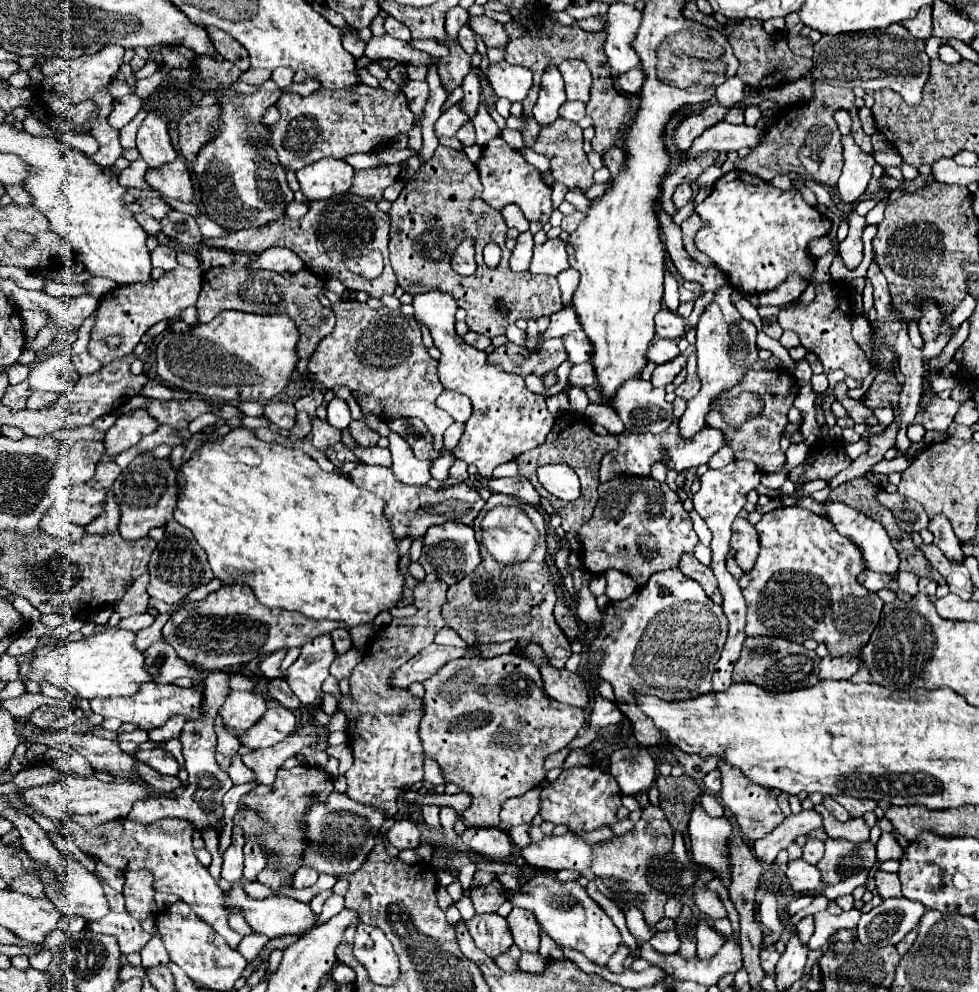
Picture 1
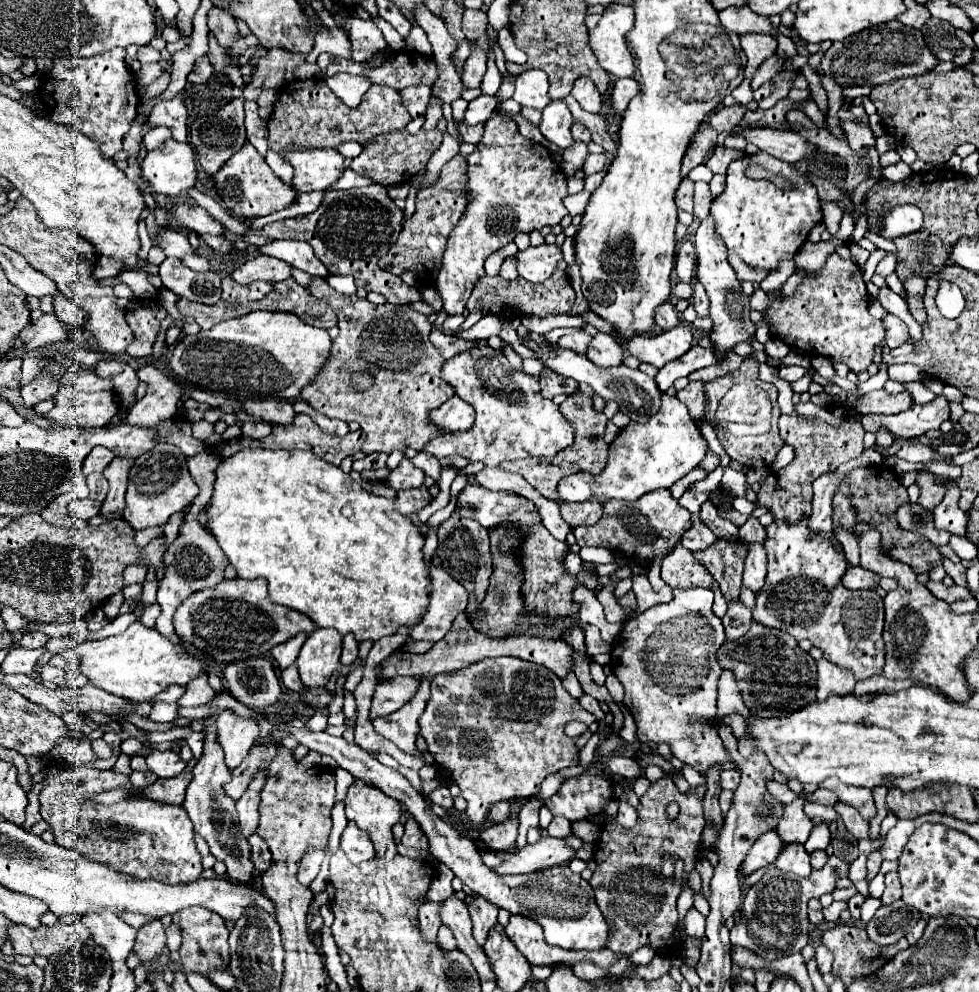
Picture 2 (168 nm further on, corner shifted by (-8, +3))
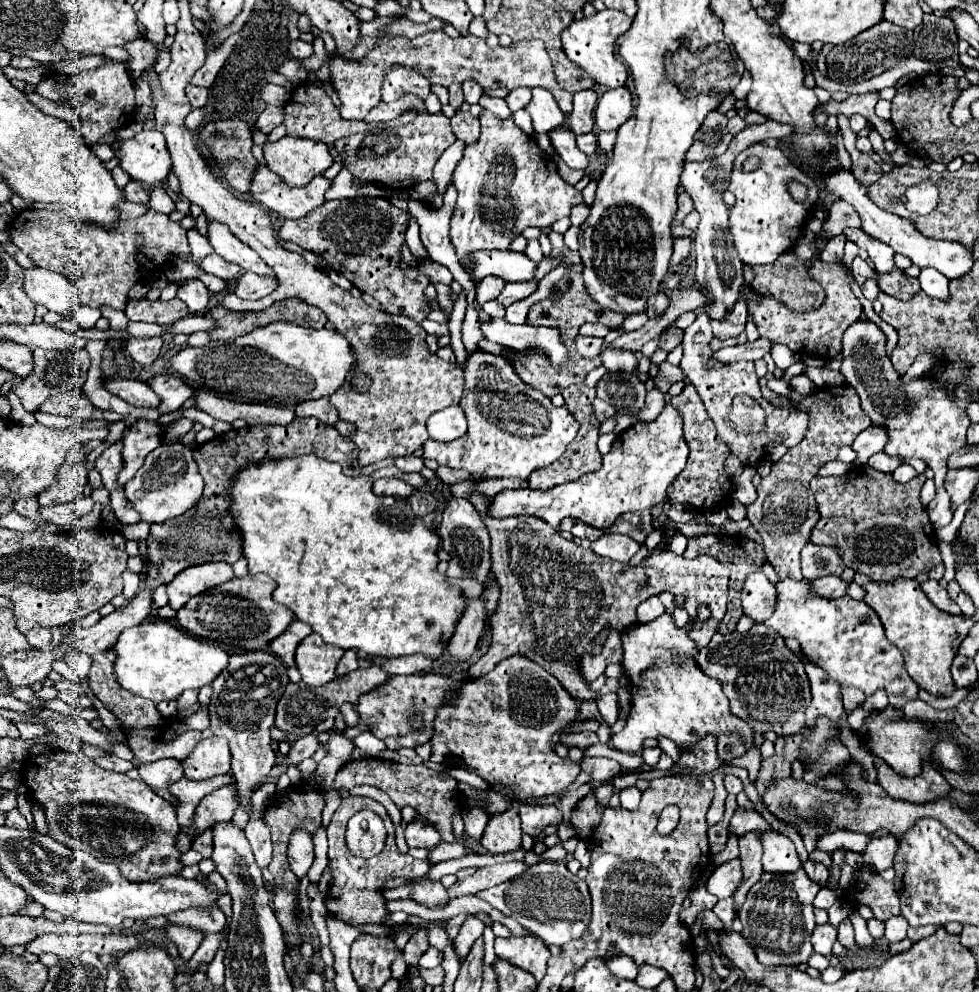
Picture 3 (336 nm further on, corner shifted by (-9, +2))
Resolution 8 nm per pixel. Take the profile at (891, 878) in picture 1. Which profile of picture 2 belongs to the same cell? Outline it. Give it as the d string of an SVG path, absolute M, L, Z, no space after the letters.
M887 872L885 874L885 892L883 892L881 900L883 900L883 904L901 900L901 882L899 882L897 872Z

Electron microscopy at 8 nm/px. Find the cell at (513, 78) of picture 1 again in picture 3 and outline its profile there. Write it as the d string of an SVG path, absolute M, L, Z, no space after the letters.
M536 87L532 89L532 101L526 105L526 111L532 117L532 125L536 133L550 133L562 125L564 113L556 105L552 93Z

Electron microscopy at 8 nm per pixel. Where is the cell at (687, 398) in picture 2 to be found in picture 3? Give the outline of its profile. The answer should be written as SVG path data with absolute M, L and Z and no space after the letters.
M688 383L680 395L672 397L670 403L684 419L684 439L690 447L690 457L688 457L688 465L684 467L684 471L672 481L666 501L670 505L680 503L680 505L688 505L694 509L704 509L704 511L726 507L732 495L732 481L728 473L724 471L724 459L730 455L728 445L716 435L714 423L704 411L704 405L700 403L700 397L696 395L696 389L692 387L692 383Z

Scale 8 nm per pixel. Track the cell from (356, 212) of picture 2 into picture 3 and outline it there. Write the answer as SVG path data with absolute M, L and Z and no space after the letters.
M342 199L342 201L326 201L322 207L314 209L312 213L308 213L302 219L296 221L284 221L284 225L280 227L280 239L284 241L292 241L296 245L300 245L302 249L308 249L316 255L320 255L322 259L328 261L328 265L344 275L356 289L360 289L362 293L372 295L376 301L380 301L384 305L384 309L392 315L404 315L410 317L418 323L424 321L424 317L428 315L430 307L426 303L426 295L424 289L430 283L430 279L420 271L420 269L402 269L400 261L400 247L404 245L404 227L406 227L406 219L400 215L400 219L394 219L392 229L396 231L388 231L388 201L386 199Z

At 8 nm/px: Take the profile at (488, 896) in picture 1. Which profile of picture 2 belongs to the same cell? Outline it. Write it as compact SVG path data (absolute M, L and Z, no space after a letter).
M477 898L469 904L469 912L473 918L473 936L479 942L479 946L485 944L487 932L497 924L497 906L491 906L487 898Z

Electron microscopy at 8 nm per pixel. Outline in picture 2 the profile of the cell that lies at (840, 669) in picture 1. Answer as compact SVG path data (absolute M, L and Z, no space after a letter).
M817 660L817 700L825 700L829 694L851 694L855 688L855 674L851 670L841 670L829 660Z

